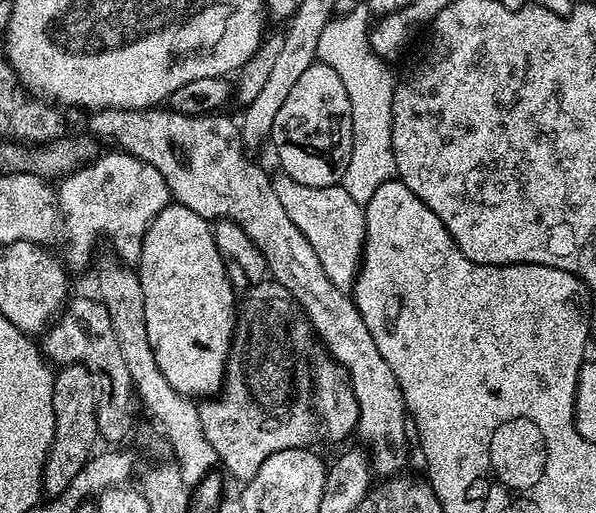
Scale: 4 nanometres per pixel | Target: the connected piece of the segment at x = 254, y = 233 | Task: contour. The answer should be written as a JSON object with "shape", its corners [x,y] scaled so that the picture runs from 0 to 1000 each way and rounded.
{"shape":[[[279,207],[228,218],[174,211],[153,224],[149,255],[262,324],[297,396],[354,433],[386,429],[416,456],[441,495],[455,540],[485,569],[529,653],[544,667],[545,684],[586,729],[601,791],[597,842],[614,862],[626,918],[644,932],[666,926],[680,914],[685,805],[664,733],[639,696],[592,583],[557,556],[530,487],[477,413],[455,341],[413,306],[418,302],[406,285],[398,240],[372,224],[317,226]]]}

